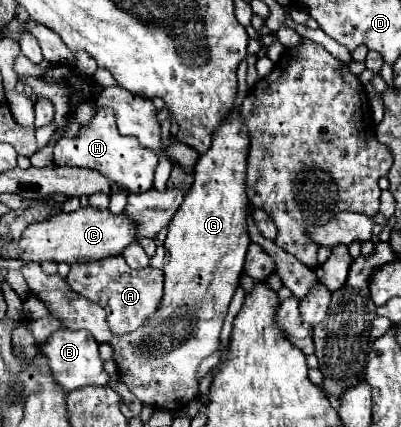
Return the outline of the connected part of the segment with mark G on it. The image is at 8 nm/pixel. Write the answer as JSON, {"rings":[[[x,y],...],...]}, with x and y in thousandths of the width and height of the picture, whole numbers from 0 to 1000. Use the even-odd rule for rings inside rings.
{"rings":[[[584,246],[534,307],[529,344],[499,363],[484,391],[484,429],[424,518],[409,564],[409,696],[394,728],[344,775],[284,785],[259,724],[185,686],[160,649],[145,639],[115,644],[95,616],[55,625],[70,672],[95,686],[135,742],[170,770],[214,770],[244,803],[264,799],[284,813],[284,845],[304,874],[304,897],[314,897],[324,920],[357,946],[401,953],[387,960],[439,963],[489,934],[494,859],[549,817],[554,756],[594,672],[623,574],[613,522],[623,489],[613,452],[618,354],[623,316],[599,269],[599,251]]]}

